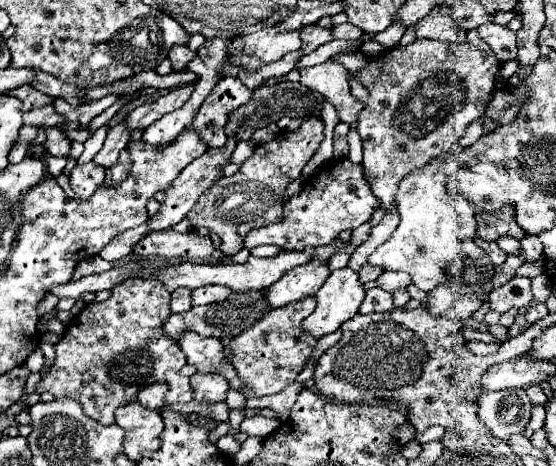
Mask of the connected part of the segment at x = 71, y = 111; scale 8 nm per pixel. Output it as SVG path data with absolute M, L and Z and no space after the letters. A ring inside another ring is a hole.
M108 95L100 101L92 101L92 103L86 103L86 105L80 105L80 107L72 107L68 105L64 99L54 99L54 107L56 111L70 123L70 121L78 121L80 125L88 125L94 117L98 117L102 111L106 111L112 103L116 103L116 95Z

